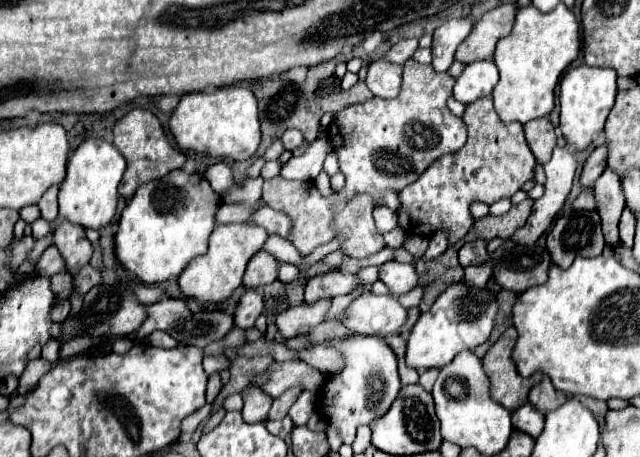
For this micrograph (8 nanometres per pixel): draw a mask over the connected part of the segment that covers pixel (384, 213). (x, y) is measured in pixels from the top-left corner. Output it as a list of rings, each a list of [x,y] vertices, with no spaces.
[[[375,207],[373,217],[375,217],[375,227],[379,233],[387,233],[397,227],[397,213],[387,207]]]

